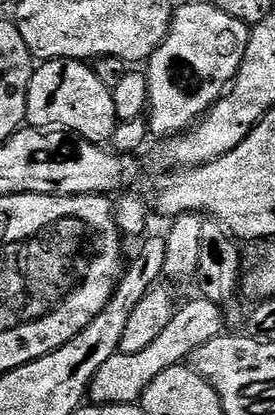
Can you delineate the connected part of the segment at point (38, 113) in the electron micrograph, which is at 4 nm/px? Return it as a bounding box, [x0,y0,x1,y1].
[25,58,117,144]

